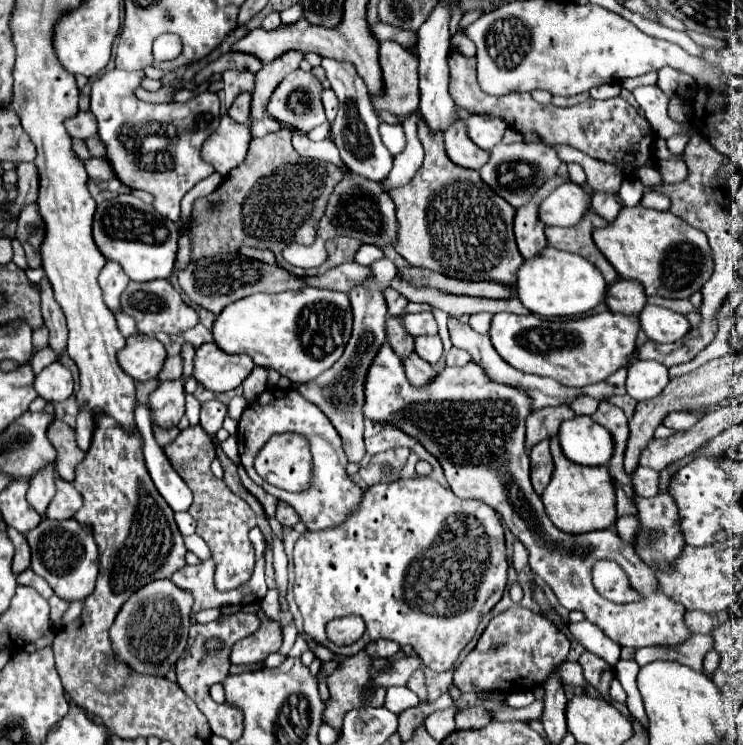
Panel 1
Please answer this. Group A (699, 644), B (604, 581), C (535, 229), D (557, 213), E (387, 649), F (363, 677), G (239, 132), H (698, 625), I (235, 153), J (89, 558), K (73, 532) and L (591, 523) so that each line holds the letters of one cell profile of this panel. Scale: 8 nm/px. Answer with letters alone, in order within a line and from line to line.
A
B
C
D
E
F
G I
H
J K
L

